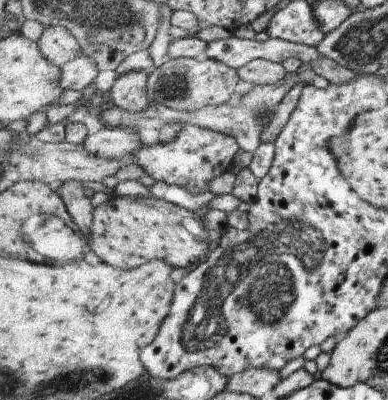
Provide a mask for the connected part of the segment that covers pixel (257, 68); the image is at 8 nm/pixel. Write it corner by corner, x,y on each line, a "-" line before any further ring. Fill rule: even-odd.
256,59
239,68
245,86
277,85
282,82
289,72
284,64
272,62
268,59

